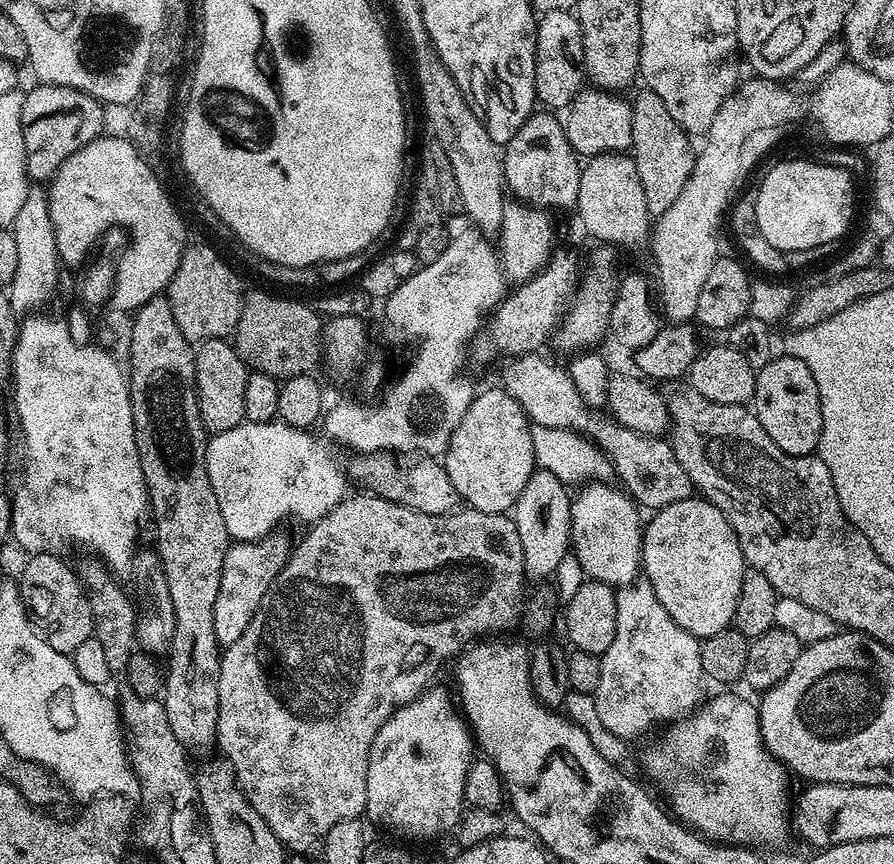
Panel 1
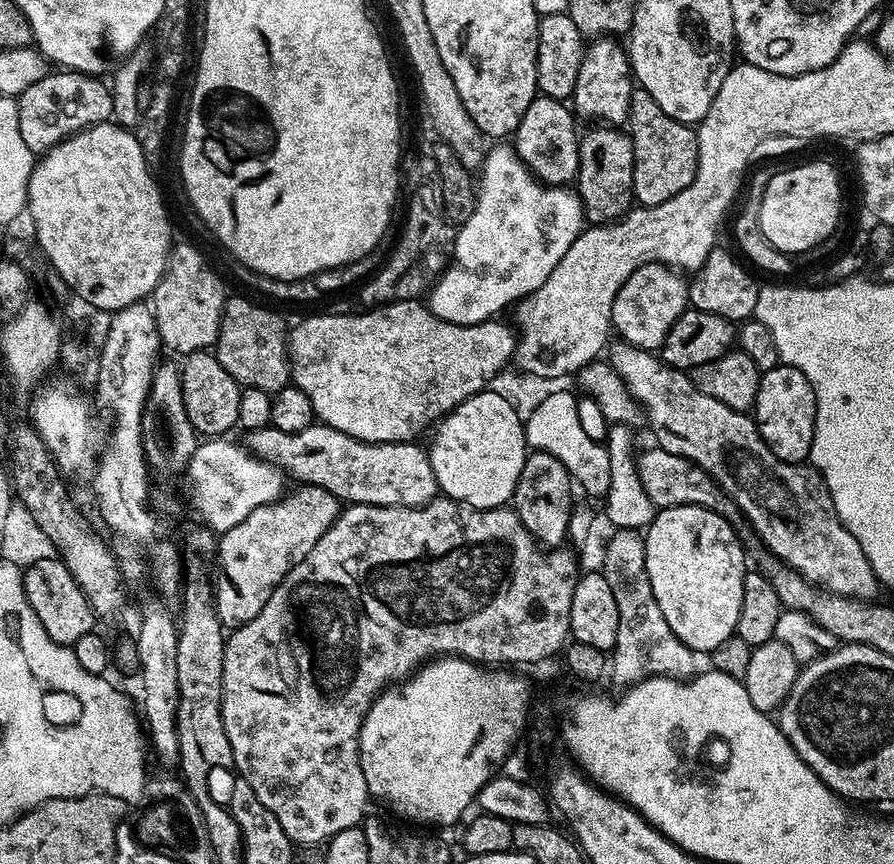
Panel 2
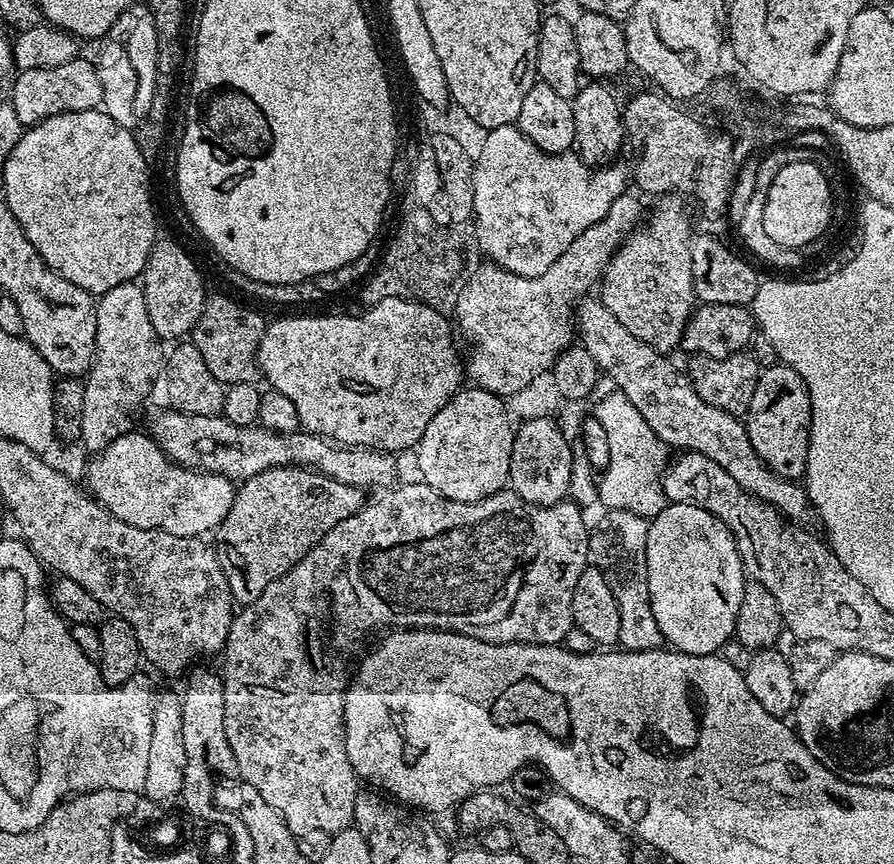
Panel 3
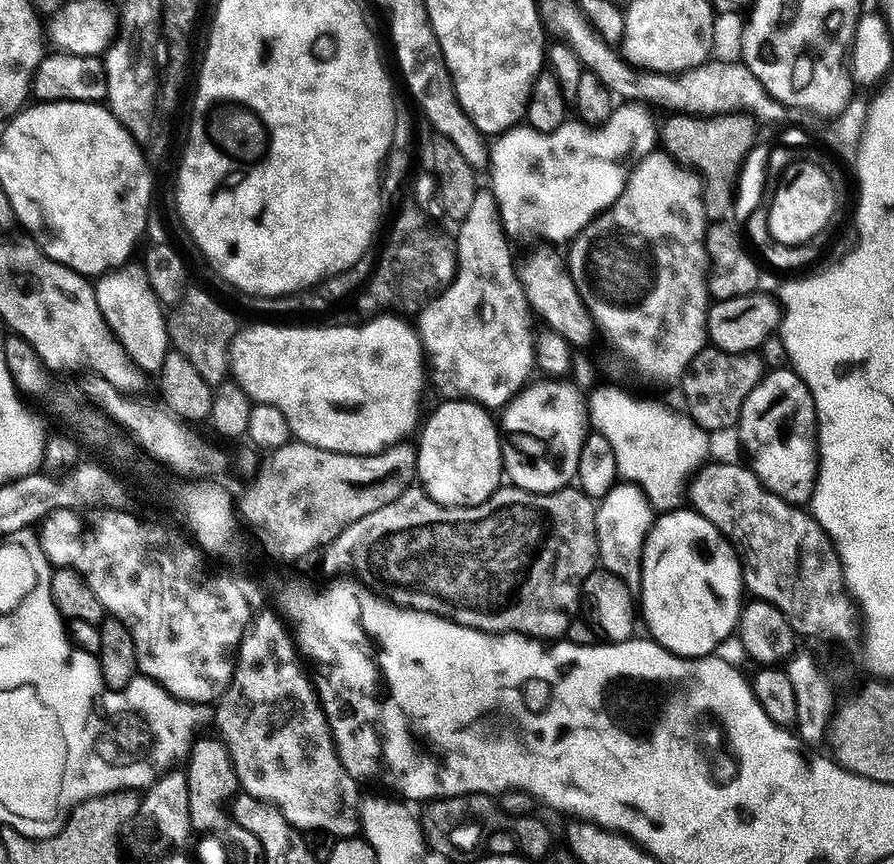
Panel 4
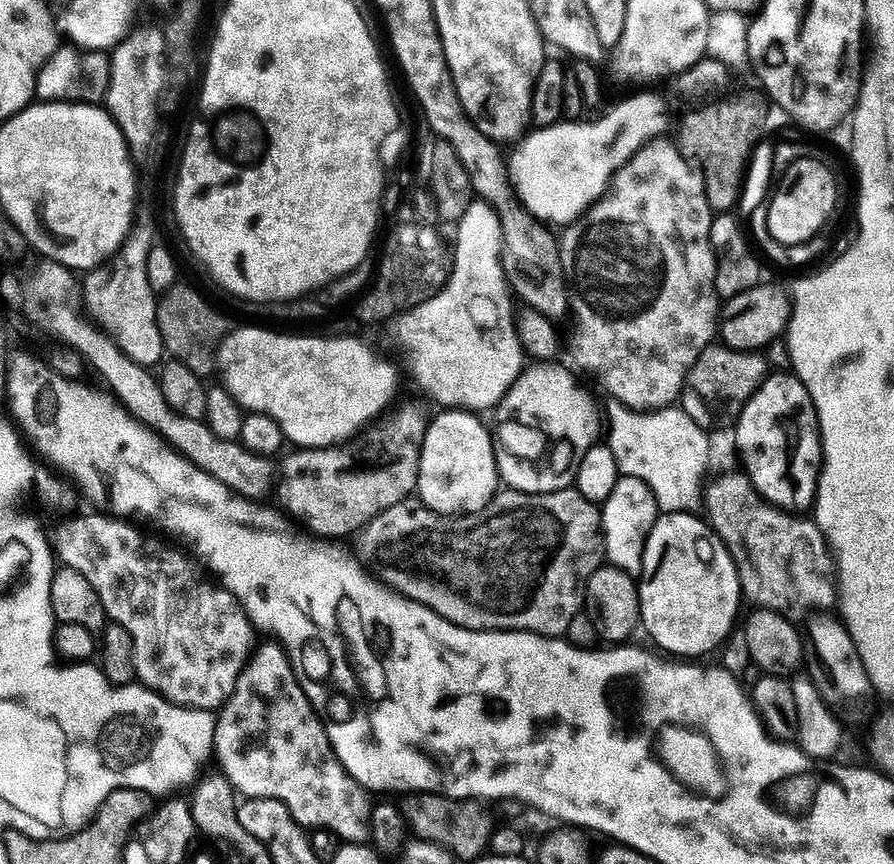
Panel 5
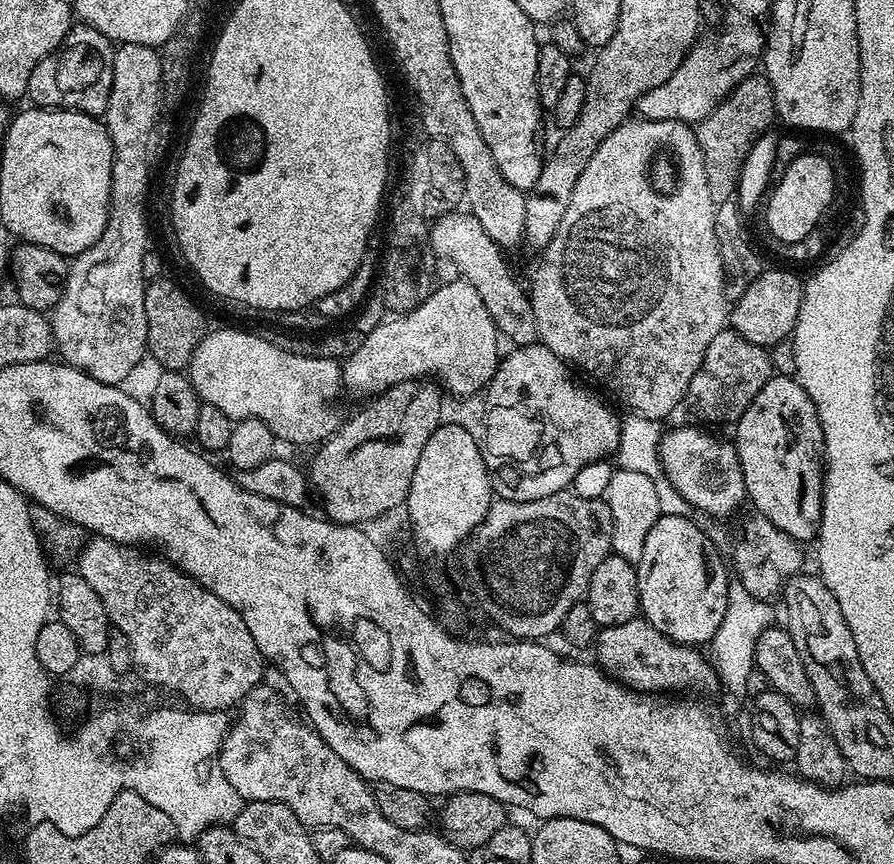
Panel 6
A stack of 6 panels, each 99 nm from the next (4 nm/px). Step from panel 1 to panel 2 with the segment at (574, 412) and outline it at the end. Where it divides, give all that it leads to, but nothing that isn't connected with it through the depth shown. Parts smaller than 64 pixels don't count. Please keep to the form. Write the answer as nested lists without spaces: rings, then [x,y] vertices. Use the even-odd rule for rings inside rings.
[[[652,446],[649,452],[639,453],[636,470],[645,494],[649,496],[650,502],[657,509],[693,504],[714,510],[722,518],[729,520],[732,527],[738,530],[740,542],[749,553],[761,551],[760,539],[745,521],[744,516],[740,513],[740,508],[719,488],[714,482],[714,478],[710,478],[710,474],[706,474],[706,470],[702,470],[698,465],[678,454],[670,454],[665,448],[659,446]]]

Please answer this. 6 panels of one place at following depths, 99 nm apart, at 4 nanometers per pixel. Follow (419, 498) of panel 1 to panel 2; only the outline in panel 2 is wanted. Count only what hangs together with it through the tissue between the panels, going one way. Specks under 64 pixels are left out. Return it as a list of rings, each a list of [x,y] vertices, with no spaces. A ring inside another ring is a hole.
[[[314,422],[310,426],[306,426],[306,430],[298,430],[297,432],[287,432],[286,430],[278,430],[274,427],[254,428],[243,433],[243,443],[246,445],[249,452],[254,453],[259,460],[269,460],[275,467],[283,470],[289,477],[297,476],[297,481],[305,484],[313,484],[322,490],[326,490],[330,494],[334,494],[336,499],[343,502],[345,505],[350,504],[377,504],[378,506],[394,506],[395,508],[420,508],[423,504],[428,504],[430,501],[437,499],[438,489],[436,487],[436,479],[434,478],[434,470],[430,466],[430,458],[427,451],[422,447],[419,448],[419,443],[405,442],[402,444],[371,444],[365,440],[354,438],[350,434],[342,434],[342,430],[334,430],[329,424],[321,424]]]

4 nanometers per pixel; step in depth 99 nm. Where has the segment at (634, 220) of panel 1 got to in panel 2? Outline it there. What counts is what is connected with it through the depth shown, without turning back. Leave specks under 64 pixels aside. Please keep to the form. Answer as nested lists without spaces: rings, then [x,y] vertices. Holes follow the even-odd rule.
[[[594,126],[579,144],[576,192],[583,202],[585,219],[591,224],[612,223],[631,209],[634,202],[633,144],[625,131],[614,126]]]

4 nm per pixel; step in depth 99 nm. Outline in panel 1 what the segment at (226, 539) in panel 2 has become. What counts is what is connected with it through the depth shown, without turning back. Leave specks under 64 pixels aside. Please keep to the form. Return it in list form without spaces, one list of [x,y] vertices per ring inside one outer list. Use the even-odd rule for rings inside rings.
[[[281,534],[264,536],[261,540],[242,540],[229,543],[226,558],[222,562],[222,582],[218,582],[218,598],[214,598],[214,634],[222,646],[238,642],[246,634],[246,626],[258,614],[262,598],[286,566],[290,555],[290,543]]]

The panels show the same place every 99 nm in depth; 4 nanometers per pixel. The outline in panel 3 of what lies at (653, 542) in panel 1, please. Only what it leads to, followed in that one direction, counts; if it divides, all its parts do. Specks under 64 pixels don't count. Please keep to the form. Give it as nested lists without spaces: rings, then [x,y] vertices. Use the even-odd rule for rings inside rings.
[[[669,503],[650,520],[646,570],[654,622],[675,651],[711,656],[733,639],[746,573],[730,530],[714,514],[698,506]]]

